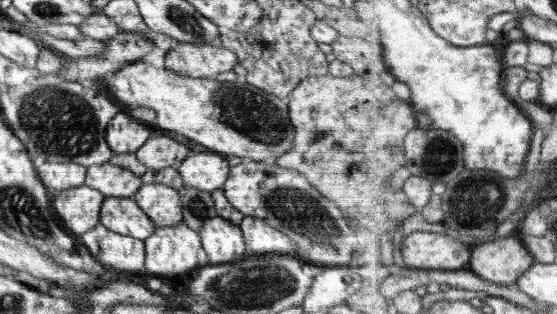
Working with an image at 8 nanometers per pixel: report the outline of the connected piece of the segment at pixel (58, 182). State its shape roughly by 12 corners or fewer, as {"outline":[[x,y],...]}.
{"outline":[[44,162],[36,169],[45,188],[55,193],[81,186],[86,168]]}

